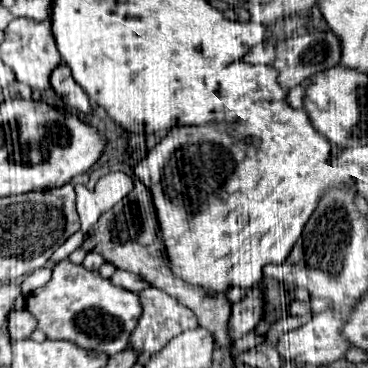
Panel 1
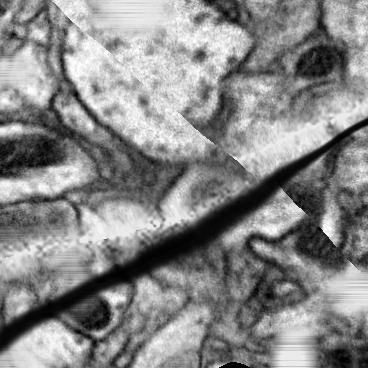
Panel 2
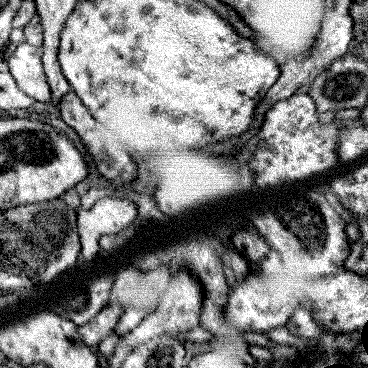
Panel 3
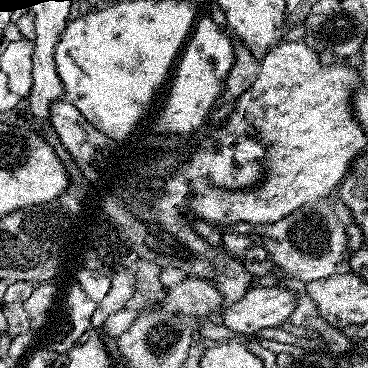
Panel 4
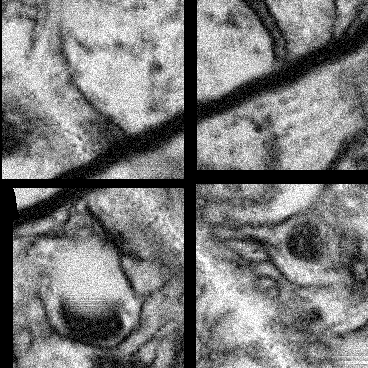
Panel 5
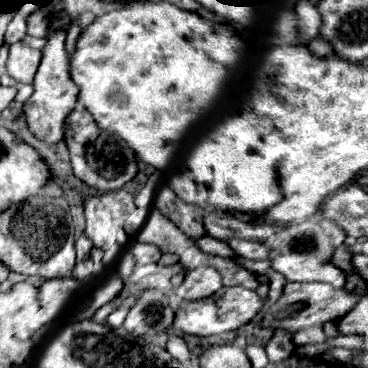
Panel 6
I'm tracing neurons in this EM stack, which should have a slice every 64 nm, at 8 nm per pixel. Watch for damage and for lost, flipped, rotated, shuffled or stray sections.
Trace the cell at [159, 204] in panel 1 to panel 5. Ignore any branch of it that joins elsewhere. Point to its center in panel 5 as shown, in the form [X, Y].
[307, 85]

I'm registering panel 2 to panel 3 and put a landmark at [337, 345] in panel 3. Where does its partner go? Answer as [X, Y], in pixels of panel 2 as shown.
[362, 357]

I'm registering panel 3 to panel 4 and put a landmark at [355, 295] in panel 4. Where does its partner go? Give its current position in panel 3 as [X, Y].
[345, 303]

